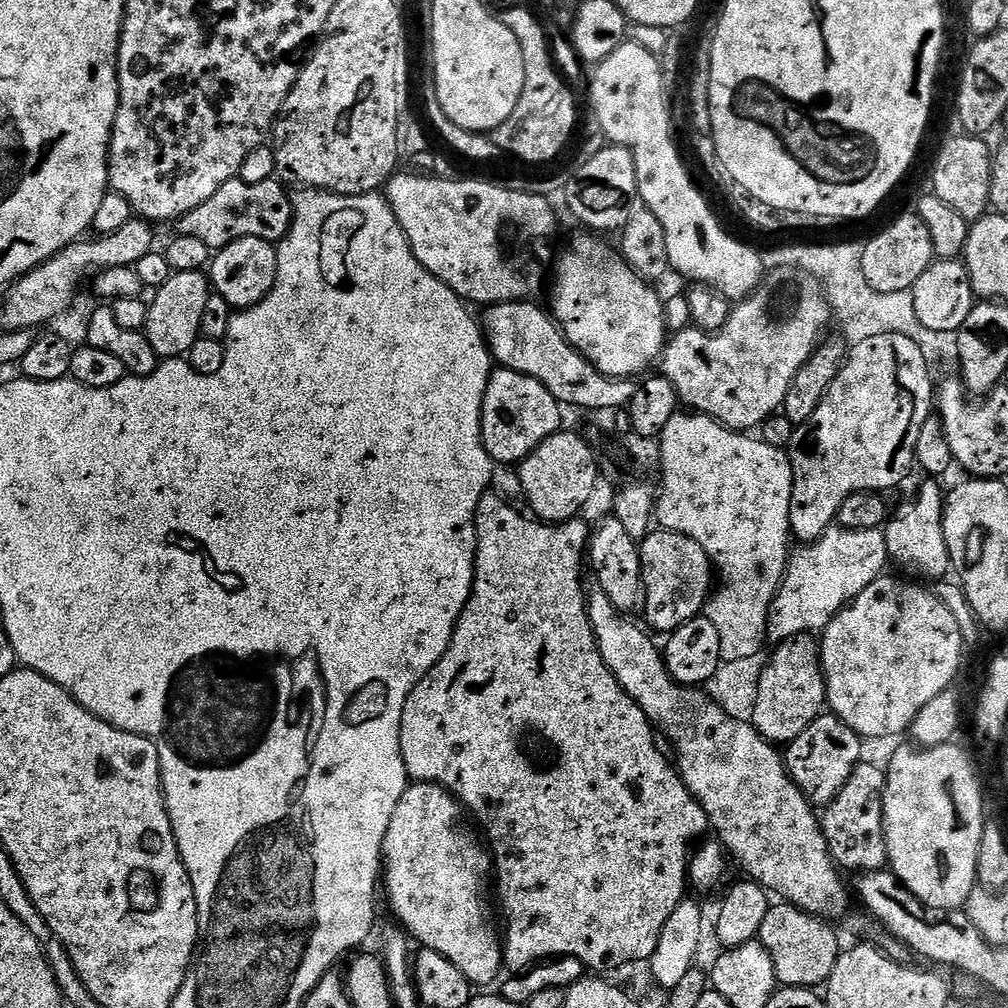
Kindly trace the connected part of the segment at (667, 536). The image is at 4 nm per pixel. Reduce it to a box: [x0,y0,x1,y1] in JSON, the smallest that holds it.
[639,531,714,634]

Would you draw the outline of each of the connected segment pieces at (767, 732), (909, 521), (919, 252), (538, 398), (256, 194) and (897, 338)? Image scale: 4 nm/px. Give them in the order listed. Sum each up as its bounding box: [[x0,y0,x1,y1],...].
[[750,634,828,746],[883,478,951,580],[862,214,934,294],[482,366,564,465],[175,178,294,250],[788,333,934,543]]

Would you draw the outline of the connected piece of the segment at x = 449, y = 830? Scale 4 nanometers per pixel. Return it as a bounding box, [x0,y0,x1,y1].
[382,783,504,986]

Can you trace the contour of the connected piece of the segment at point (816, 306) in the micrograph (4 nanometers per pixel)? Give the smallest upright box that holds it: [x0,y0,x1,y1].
[662,267,834,434]

